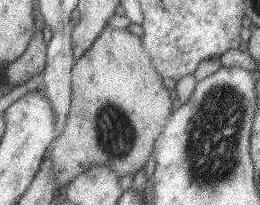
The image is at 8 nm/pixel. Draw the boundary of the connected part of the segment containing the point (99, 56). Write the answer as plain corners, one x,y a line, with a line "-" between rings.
110,24
96,38
94,45
75,61
71,75
71,106
64,133
53,146
53,158
59,187
68,185
78,174
91,167
110,166
120,178
144,168
154,151
156,138
164,131
172,113
170,90
157,72
142,40
128,28
112,28

